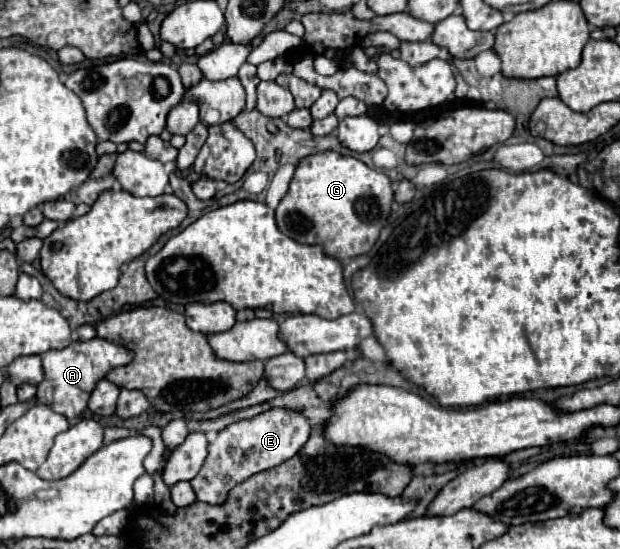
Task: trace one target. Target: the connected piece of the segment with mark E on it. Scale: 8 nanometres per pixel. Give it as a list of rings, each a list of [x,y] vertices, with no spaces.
[[[268,409],[252,419],[244,419],[228,425],[218,433],[218,437],[208,445],[208,457],[200,473],[190,481],[198,501],[204,503],[224,503],[228,493],[248,477],[278,467],[280,463],[292,459],[300,447],[310,437],[310,421],[294,409]]]

